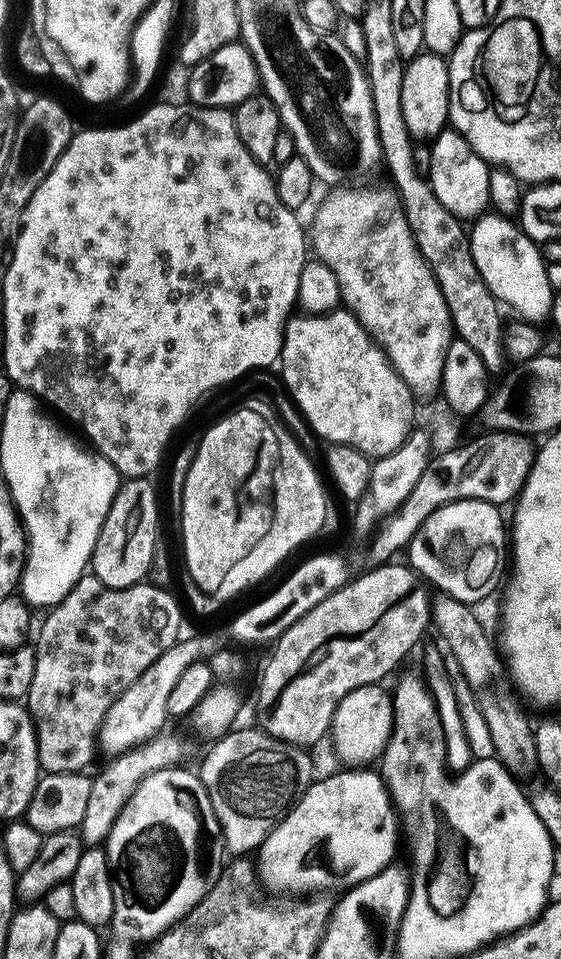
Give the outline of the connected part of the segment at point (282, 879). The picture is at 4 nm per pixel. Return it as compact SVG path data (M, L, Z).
M376 770L344 771L348 772L336 772L333 776L322 777L321 780L320 777L313 779L312 785L304 791L296 805L261 842L258 849L261 861L259 860L258 868L263 879L273 889L287 890L292 894L311 894L333 890L332 888L347 890L355 884L361 884L363 880L374 878L374 874L378 874L397 859L396 843L400 836L402 840L402 824L383 775Z

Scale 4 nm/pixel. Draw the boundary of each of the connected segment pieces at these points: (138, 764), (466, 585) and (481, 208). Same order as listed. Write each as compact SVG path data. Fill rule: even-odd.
M157 734L144 744L137 745L129 752L124 752L120 756L113 756L107 762L108 765L92 776L90 786L90 799L86 801L86 814L82 814L82 822L78 829L84 838L85 845L100 846L105 843L118 818L118 814L126 806L126 802L138 790L138 786L150 774L154 774L163 768L171 768L181 763L180 755L184 752L184 744L176 736L164 736Z
M455 500L452 504L442 506L426 518L426 522L414 534L406 549L407 563L413 572L419 574L429 585L440 587L445 596L453 596L463 604L476 606L500 584L500 567L506 556L506 524L500 517L501 509L485 500Z
M445 130L430 144L430 170L426 179L431 184L438 202L461 218L476 218L489 207L488 174L490 165L468 145L466 138L455 130Z

